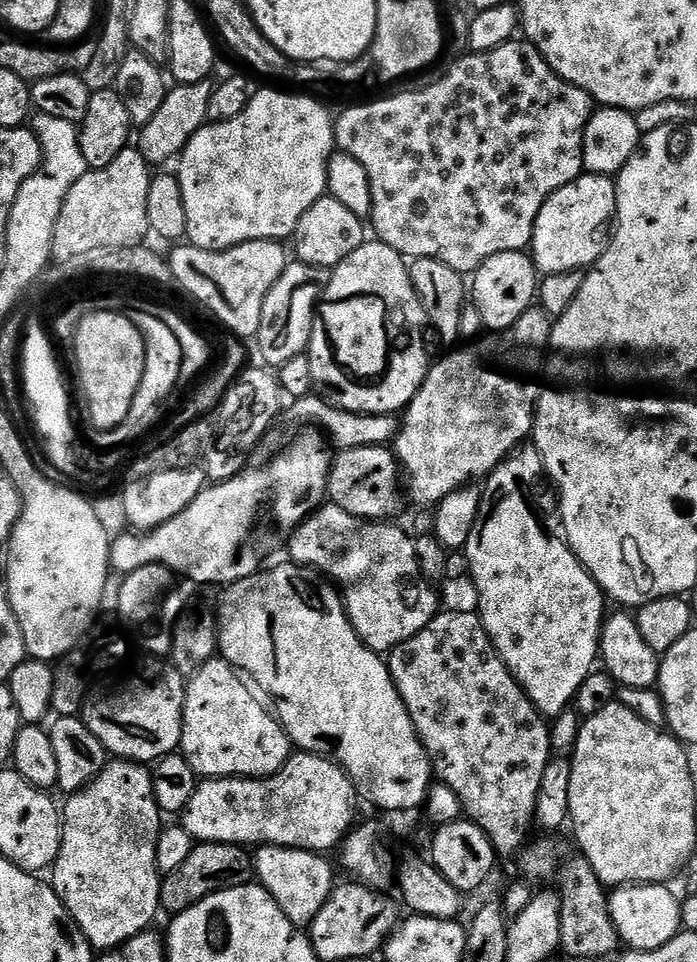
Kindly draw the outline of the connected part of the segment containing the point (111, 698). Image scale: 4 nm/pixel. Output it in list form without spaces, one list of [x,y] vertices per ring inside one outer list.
[[[148,663],[152,664],[146,665],[141,672],[134,673],[129,684],[108,684],[97,696],[95,693],[85,703],[82,713],[84,723],[98,738],[98,742],[102,742],[102,746],[109,754],[121,760],[134,760],[137,764],[145,766],[159,762],[179,749],[184,725],[184,693],[186,691],[186,678],[178,674],[178,670],[173,668],[171,663]]]

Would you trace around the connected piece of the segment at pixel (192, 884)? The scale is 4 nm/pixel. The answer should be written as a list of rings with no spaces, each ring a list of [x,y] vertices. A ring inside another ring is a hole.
[[[200,842],[193,847],[190,858],[186,858],[186,862],[182,862],[182,866],[178,866],[178,870],[169,872],[163,877],[160,885],[160,907],[164,912],[168,911],[172,912],[171,914],[179,914],[190,906],[194,906],[199,900],[205,900],[210,894],[221,892],[227,888],[237,888],[243,884],[250,884],[255,880],[256,862],[253,853],[247,847],[239,844]]]

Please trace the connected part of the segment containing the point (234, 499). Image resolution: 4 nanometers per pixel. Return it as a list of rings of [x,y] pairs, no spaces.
[[[312,430],[309,436],[298,437],[269,464],[252,468],[233,480],[224,480],[213,488],[205,487],[182,514],[153,532],[137,534],[124,530],[117,540],[115,537],[111,541],[108,550],[111,571],[127,574],[142,566],[160,564],[196,586],[227,586],[253,576],[261,571],[263,560],[279,546],[280,539],[282,544],[284,528],[299,528],[325,503],[334,456],[328,453],[329,445],[326,440],[324,445],[323,439],[319,431]]]

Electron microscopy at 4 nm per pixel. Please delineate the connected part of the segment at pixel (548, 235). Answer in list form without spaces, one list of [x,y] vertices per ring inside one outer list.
[[[581,174],[577,180],[562,186],[542,206],[534,222],[534,234],[530,245],[530,255],[536,261],[537,269],[544,274],[587,270],[600,259],[610,239],[610,229],[616,214],[616,180],[610,176]]]

